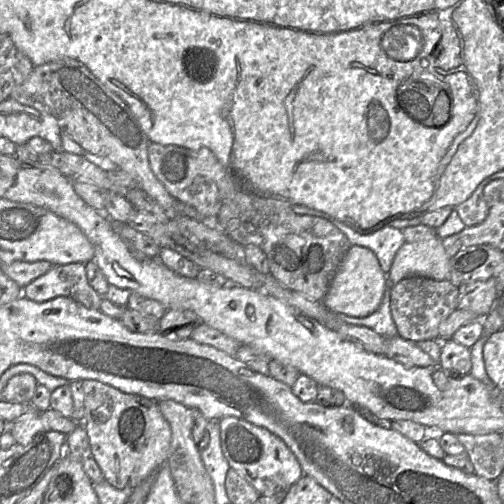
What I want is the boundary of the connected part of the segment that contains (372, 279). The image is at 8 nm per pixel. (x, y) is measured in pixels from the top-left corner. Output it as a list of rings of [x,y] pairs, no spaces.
[[[351,246],[339,264],[321,302],[332,313],[365,317],[378,309],[385,287],[386,273],[382,271],[375,254],[368,248]]]

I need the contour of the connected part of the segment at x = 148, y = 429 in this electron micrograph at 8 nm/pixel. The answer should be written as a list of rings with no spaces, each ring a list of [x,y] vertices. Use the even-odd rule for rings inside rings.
[[[82,380],[83,426],[105,481],[117,489],[135,488],[167,463],[172,434],[158,402],[127,394],[97,380]]]

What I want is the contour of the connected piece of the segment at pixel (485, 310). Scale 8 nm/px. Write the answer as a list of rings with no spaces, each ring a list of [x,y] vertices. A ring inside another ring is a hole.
[[[494,277],[473,281],[459,287],[457,309],[470,310],[486,317],[497,303],[496,280]]]

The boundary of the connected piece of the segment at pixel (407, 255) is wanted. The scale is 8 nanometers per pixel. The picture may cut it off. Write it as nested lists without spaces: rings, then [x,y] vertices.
[[[437,236],[416,242],[404,242],[393,258],[388,278],[392,284],[409,276],[447,280],[449,260],[442,239]]]

